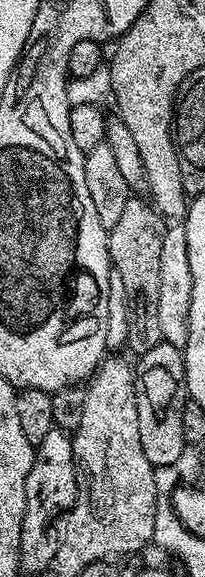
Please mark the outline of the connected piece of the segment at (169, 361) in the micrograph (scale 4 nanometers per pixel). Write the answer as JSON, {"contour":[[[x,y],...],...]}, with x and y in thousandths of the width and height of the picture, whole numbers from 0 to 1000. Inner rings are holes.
{"contour":[[[790,593],[717,607],[659,631],[659,657],[668,660],[668,709],[678,711],[678,766],[698,766],[698,787],[717,787],[717,801],[751,813],[815,808],[893,787],[912,764],[893,752],[893,704],[912,692],[902,669],[902,620],[888,605]]]}

